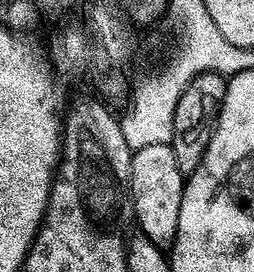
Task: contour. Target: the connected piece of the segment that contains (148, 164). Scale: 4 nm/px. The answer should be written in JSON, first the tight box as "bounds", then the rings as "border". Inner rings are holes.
{"bounds":[130,143,186,250],"border":[[[169,143],[145,146],[141,151],[133,153],[132,157],[130,180],[141,235],[161,250],[169,249],[177,236],[181,202],[186,185],[186,177],[179,168],[178,159],[175,147]]]}

